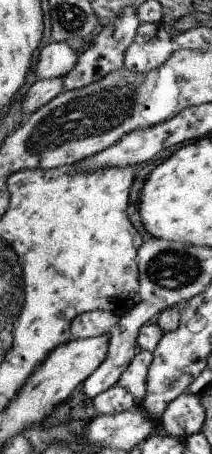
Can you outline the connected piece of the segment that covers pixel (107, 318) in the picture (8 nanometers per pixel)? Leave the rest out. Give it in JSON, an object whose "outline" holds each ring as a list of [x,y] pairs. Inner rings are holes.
{"outline":[[[108,311],[85,312],[70,325],[72,339],[85,339],[109,334],[120,318]]]}

